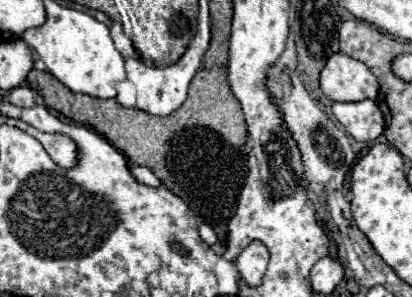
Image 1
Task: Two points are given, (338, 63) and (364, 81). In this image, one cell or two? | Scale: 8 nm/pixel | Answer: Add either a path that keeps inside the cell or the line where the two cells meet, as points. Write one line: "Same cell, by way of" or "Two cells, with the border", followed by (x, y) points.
Same cell, by way of (360, 79)

